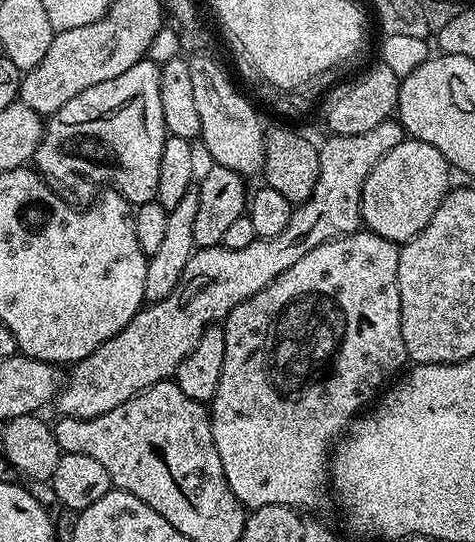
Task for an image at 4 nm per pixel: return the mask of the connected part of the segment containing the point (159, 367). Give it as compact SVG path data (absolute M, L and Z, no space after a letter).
M391 117L366 133L331 134L327 138L318 147L320 177L316 177L316 189L312 189L308 201L294 207L288 226L271 239L254 239L252 245L244 245L244 249L219 245L195 250L188 265L184 265L184 273L180 273L180 281L176 281L176 289L172 289L168 297L158 303L146 303L116 337L108 337L96 353L69 368L70 376L67 379L65 376L56 396L59 416L100 417L152 385L173 380L178 366L196 349L207 327L221 324L236 305L272 285L272 281L276 281L284 269L292 269L304 253L312 253L312 249L342 235L351 235L363 226L364 181L368 173L376 169L380 157L402 143L402 125Z

